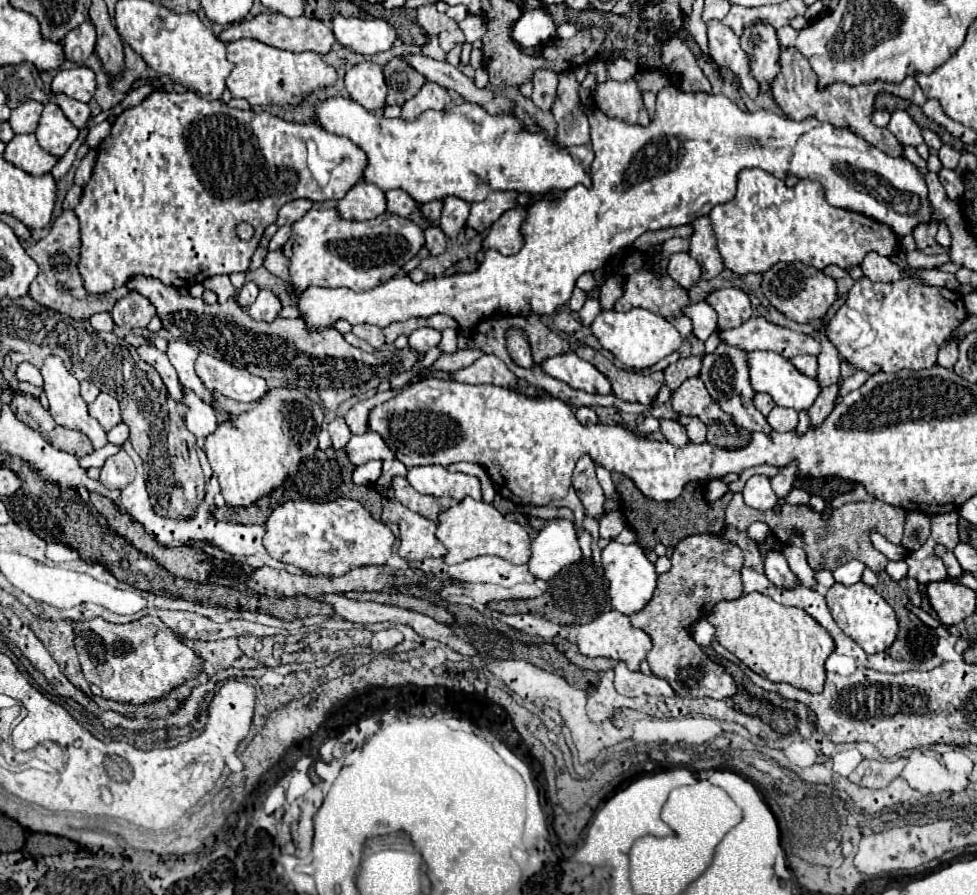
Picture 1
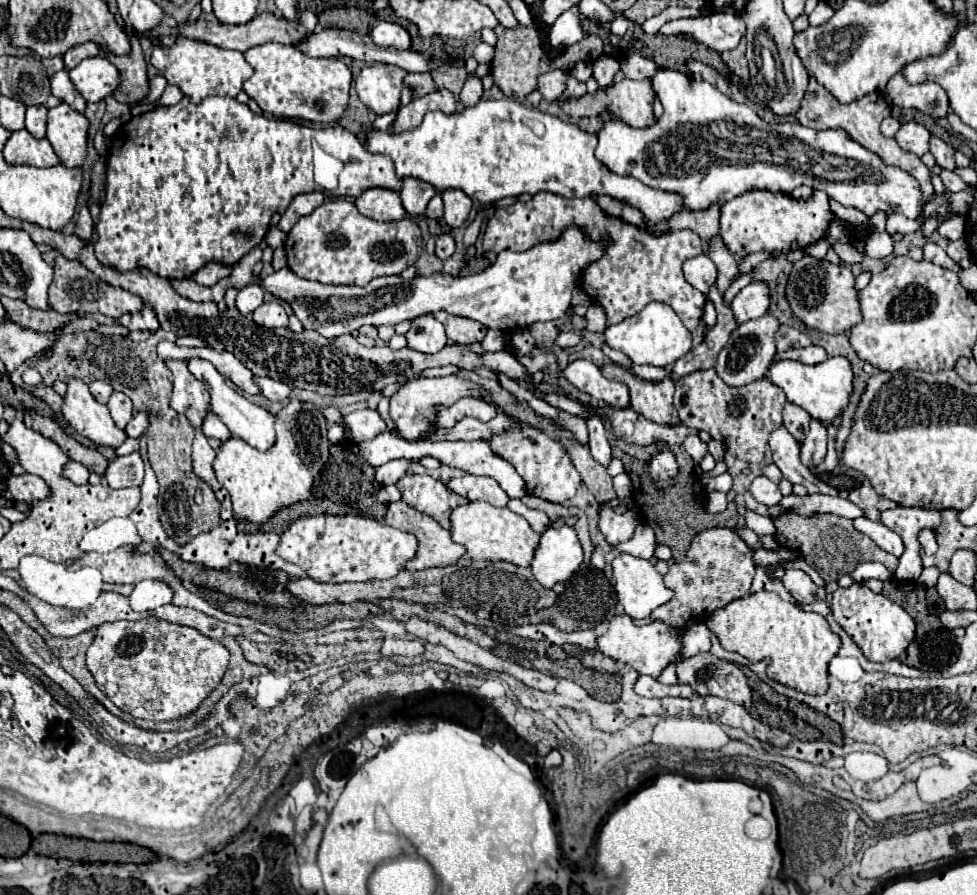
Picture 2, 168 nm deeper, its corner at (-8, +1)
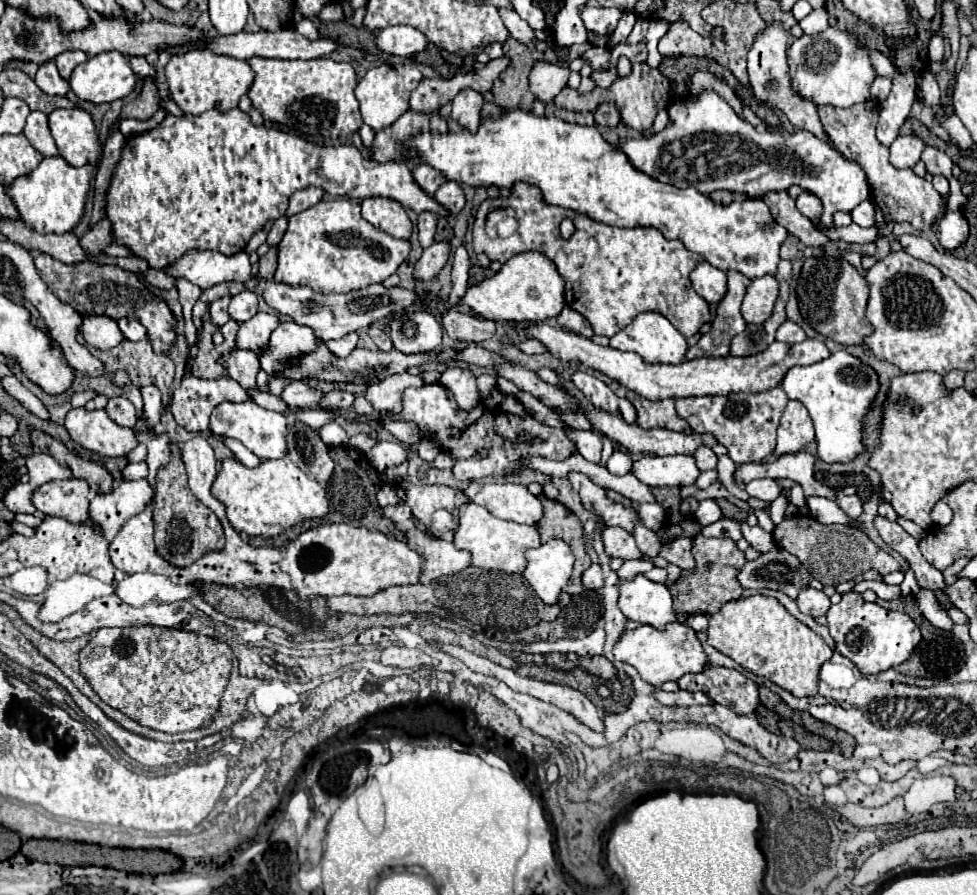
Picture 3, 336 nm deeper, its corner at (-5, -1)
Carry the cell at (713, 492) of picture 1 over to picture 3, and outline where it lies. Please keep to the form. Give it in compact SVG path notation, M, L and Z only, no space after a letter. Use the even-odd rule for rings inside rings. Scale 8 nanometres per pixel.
M702 500L698 510L694 512L694 520L700 524L700 526L708 526L708 524L714 524L716 520L722 518L722 510L720 506L716 504L716 500Z

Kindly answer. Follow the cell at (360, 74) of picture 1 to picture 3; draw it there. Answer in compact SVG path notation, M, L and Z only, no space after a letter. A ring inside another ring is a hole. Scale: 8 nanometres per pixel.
M384 62L384 64L376 66L376 68L370 68L366 72L366 76L356 86L356 98L360 102L362 120L374 132L378 132L378 130L394 124L408 110L408 98L410 98L412 90L418 86L418 82L422 78L424 78L422 72L414 64L392 64L392 62Z

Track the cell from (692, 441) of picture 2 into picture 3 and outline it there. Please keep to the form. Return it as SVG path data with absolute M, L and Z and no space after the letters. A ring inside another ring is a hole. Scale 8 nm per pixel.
M708 446L698 448L698 452L694 452L694 458L696 458L696 466L700 470L714 470L716 462L718 462L718 456Z

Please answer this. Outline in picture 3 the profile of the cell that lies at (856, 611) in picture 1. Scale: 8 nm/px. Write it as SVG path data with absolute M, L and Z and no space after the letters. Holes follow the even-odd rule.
M858 592L844 594L842 602L834 604L826 614L826 622L830 636L836 642L836 650L852 660L862 676L876 676L878 672L906 662L920 642L920 628L908 614L864 602Z

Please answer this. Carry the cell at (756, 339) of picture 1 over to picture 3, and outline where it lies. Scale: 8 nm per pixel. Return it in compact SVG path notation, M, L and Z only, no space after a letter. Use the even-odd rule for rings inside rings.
M786 320L786 322L778 328L778 332L776 332L776 340L788 342L788 344L796 344L796 342L806 340L806 334L804 334L804 330L802 330L798 324Z

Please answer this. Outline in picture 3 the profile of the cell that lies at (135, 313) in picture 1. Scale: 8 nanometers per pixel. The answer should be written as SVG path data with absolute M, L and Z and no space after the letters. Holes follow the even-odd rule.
M122 318L122 320L118 320L118 326L120 326L124 338L130 340L130 342L140 342L140 340L146 338L146 330L142 328L142 324L138 320Z

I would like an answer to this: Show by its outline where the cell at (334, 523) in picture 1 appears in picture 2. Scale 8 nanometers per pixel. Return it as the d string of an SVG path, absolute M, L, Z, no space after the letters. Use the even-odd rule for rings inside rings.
M303 516L281 534L277 554L301 566L315 582L367 582L393 578L417 552L417 538L365 516Z

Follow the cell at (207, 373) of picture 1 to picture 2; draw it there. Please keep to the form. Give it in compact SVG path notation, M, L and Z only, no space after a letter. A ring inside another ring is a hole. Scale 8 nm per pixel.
M253 376L253 382L257 384L257 388L261 390L261 396L265 396L267 400L275 400L275 402L281 402L285 398L289 398L289 392L291 388L283 382L277 382L273 378L259 378L259 376Z

